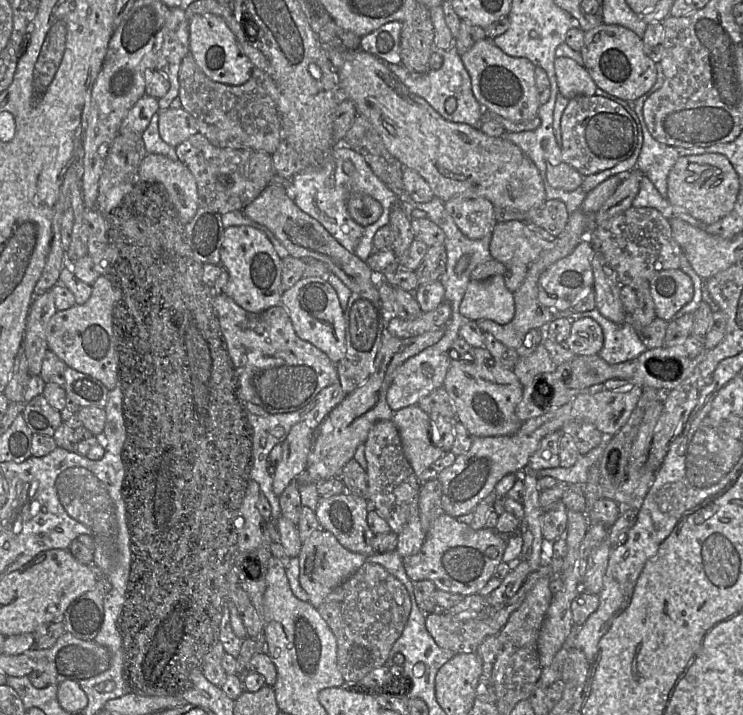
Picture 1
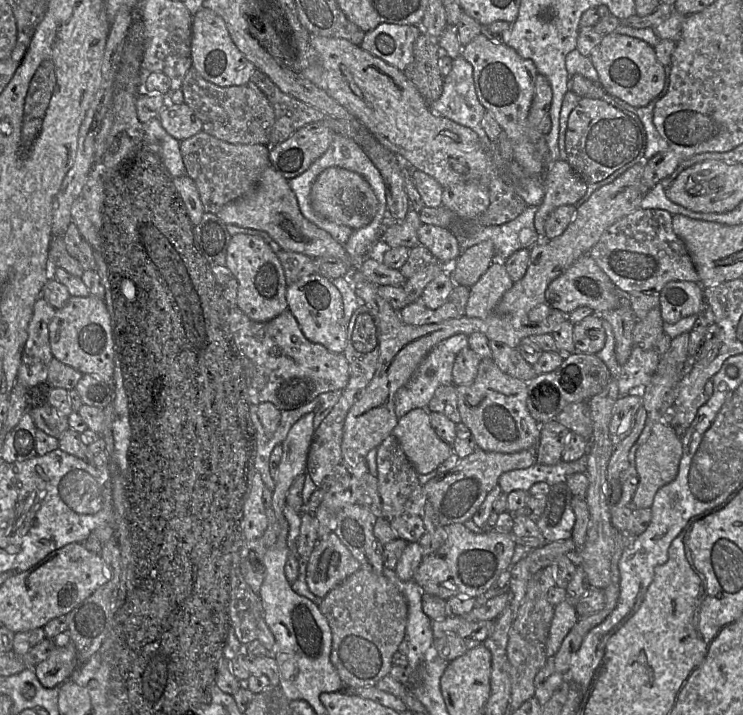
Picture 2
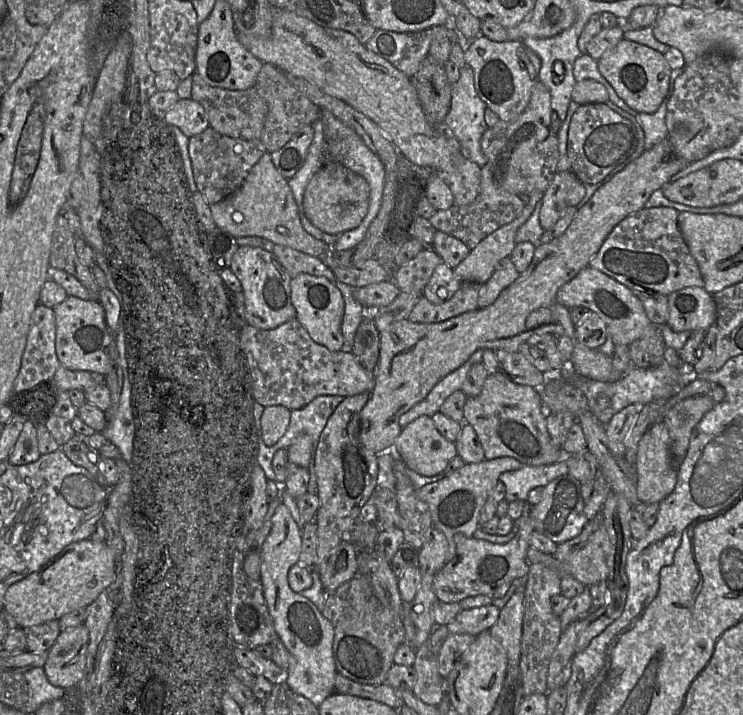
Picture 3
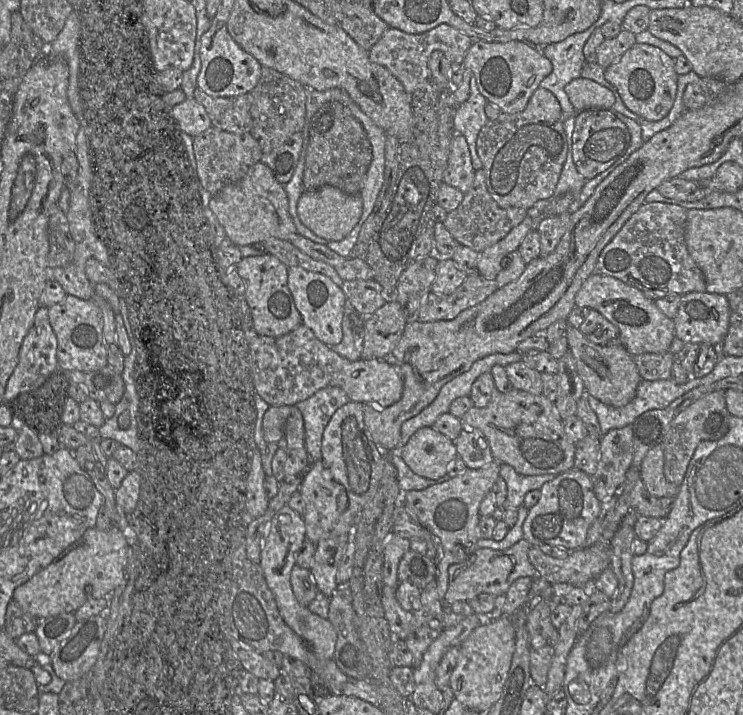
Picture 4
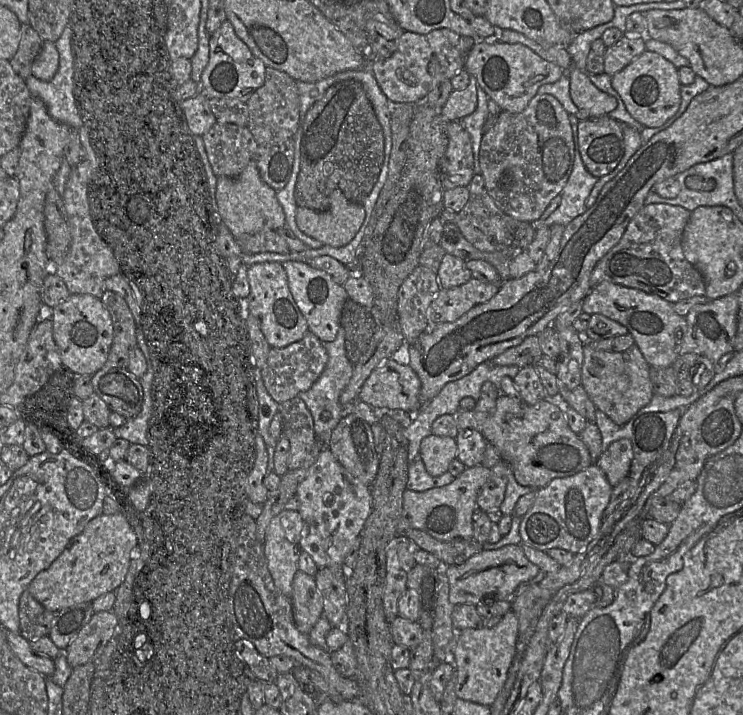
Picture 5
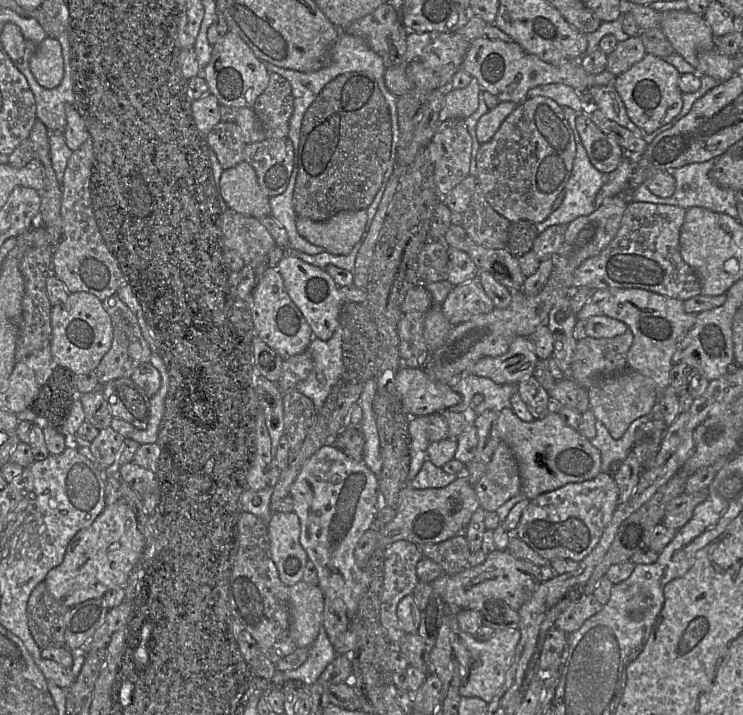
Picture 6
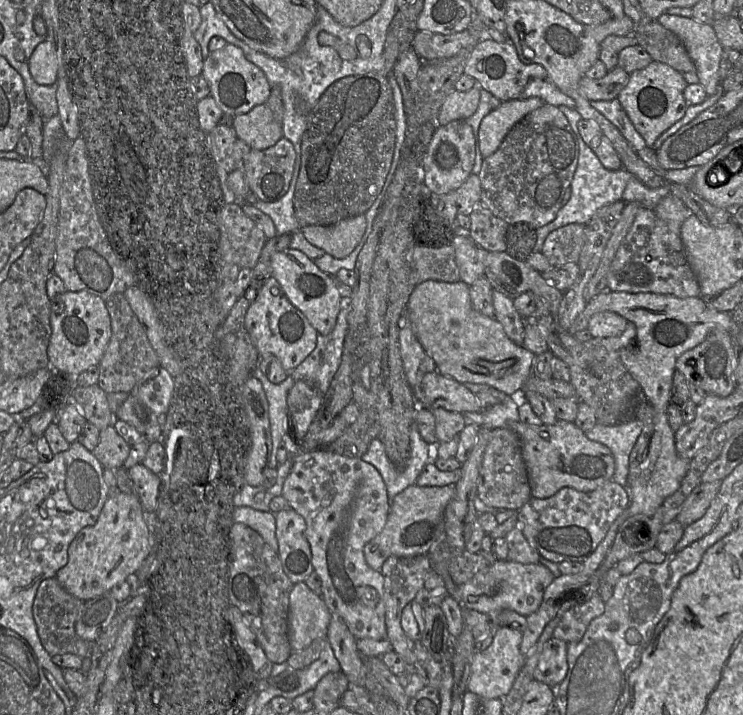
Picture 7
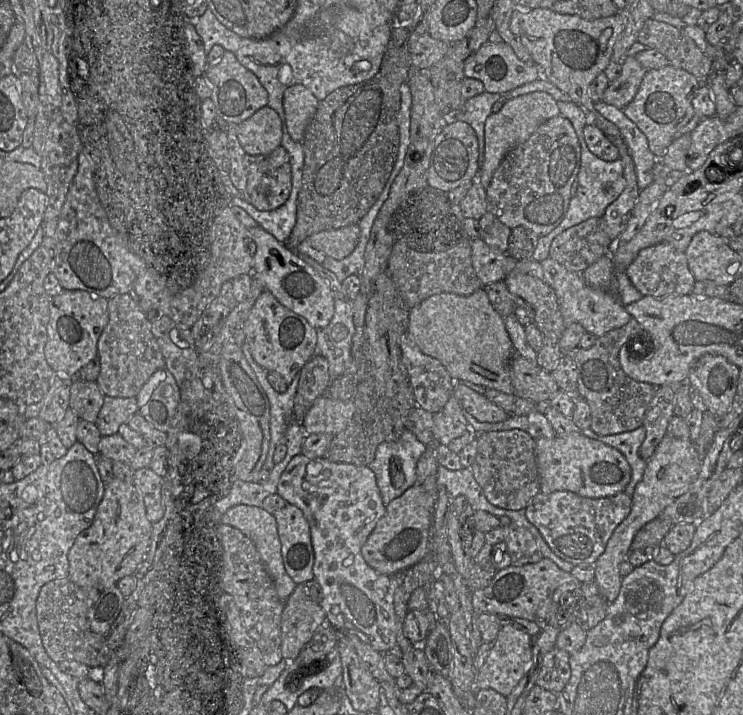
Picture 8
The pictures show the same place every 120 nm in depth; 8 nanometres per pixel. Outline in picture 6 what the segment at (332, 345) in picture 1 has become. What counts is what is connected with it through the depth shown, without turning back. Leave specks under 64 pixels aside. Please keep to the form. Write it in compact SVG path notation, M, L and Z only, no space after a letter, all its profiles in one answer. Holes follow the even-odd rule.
M284 255L276 267L288 296L300 310L311 328L313 336L321 340L328 340L339 325L339 312L342 304L346 301L340 292L340 287L324 269L296 257Z

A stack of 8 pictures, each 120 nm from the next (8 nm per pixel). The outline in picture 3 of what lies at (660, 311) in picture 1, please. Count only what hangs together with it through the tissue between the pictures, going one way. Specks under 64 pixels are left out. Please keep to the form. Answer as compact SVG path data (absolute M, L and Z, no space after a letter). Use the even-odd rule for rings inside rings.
M685 287L668 296L666 325L674 332L706 332L716 321L716 305L703 287Z

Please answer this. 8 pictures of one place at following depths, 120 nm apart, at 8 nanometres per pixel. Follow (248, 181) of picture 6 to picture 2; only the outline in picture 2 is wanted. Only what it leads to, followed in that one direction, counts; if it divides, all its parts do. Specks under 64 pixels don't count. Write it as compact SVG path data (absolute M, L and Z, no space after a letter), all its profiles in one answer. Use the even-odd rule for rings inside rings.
M271 165L262 172L257 186L250 193L226 204L216 215L225 224L266 232L282 250L301 253L311 258L335 257L346 264L352 264L352 259L341 243L301 214L288 180Z

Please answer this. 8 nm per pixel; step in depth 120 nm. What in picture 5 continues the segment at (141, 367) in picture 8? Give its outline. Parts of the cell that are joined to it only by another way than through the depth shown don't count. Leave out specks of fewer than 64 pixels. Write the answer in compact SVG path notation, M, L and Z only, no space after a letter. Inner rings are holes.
M107 290L100 298L111 315L113 341L105 368L127 368L129 354L137 346L137 324L126 301L117 293Z

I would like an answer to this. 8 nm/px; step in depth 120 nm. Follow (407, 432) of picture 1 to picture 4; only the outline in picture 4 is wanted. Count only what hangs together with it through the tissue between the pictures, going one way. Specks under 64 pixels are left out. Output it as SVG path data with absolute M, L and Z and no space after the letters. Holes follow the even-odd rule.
M433 427L418 429L401 449L394 449L409 468L427 479L438 479L447 474L458 457L455 441Z

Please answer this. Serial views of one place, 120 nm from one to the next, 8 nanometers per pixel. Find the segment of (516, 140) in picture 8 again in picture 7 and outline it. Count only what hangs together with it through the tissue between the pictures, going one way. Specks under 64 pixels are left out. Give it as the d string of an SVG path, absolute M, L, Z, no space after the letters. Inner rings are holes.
M539 97L506 100L485 115L478 130L483 159L499 148L507 133L518 121L544 104Z

